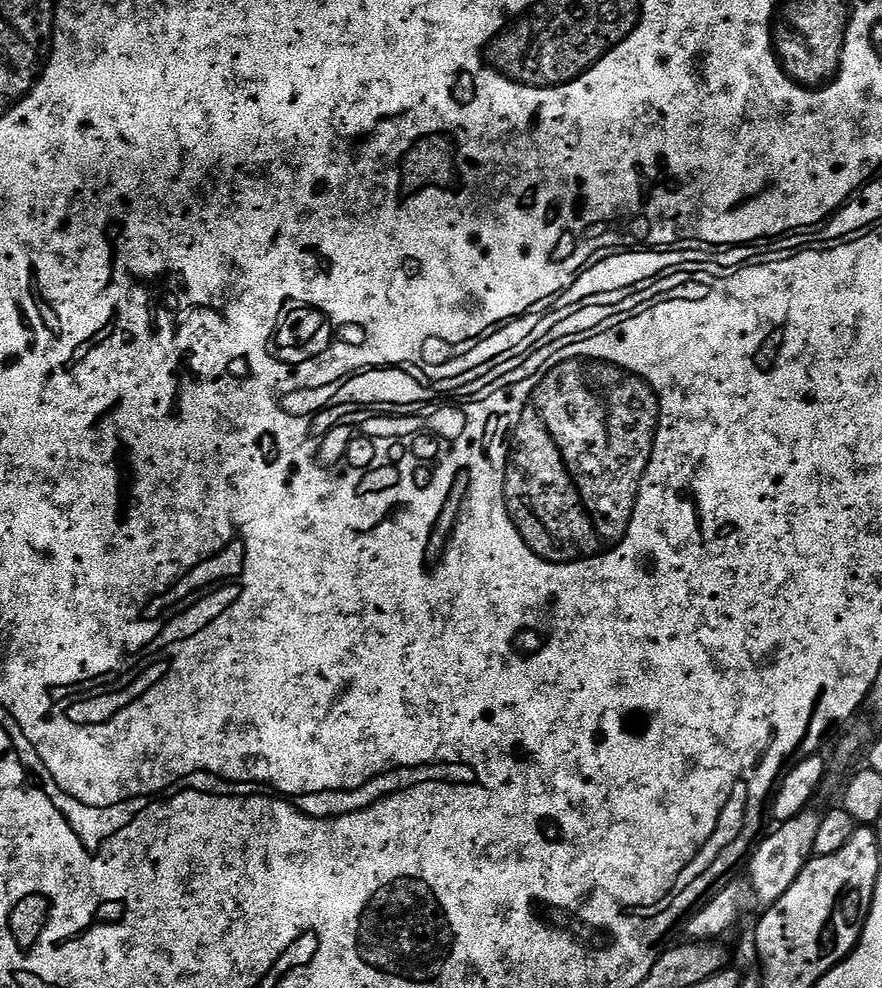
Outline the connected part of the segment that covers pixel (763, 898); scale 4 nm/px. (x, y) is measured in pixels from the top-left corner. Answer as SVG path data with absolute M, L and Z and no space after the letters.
M812 811L799 812L794 818L783 821L777 827L780 828L777 832L770 833L771 831L769 831L756 845L752 859L748 861L746 876L752 879L750 892L760 906L778 902L778 898L782 898L782 894L786 894L786 890L790 890L790 886L794 886L798 874L802 874L808 861L813 859L814 837L818 835L821 813Z

